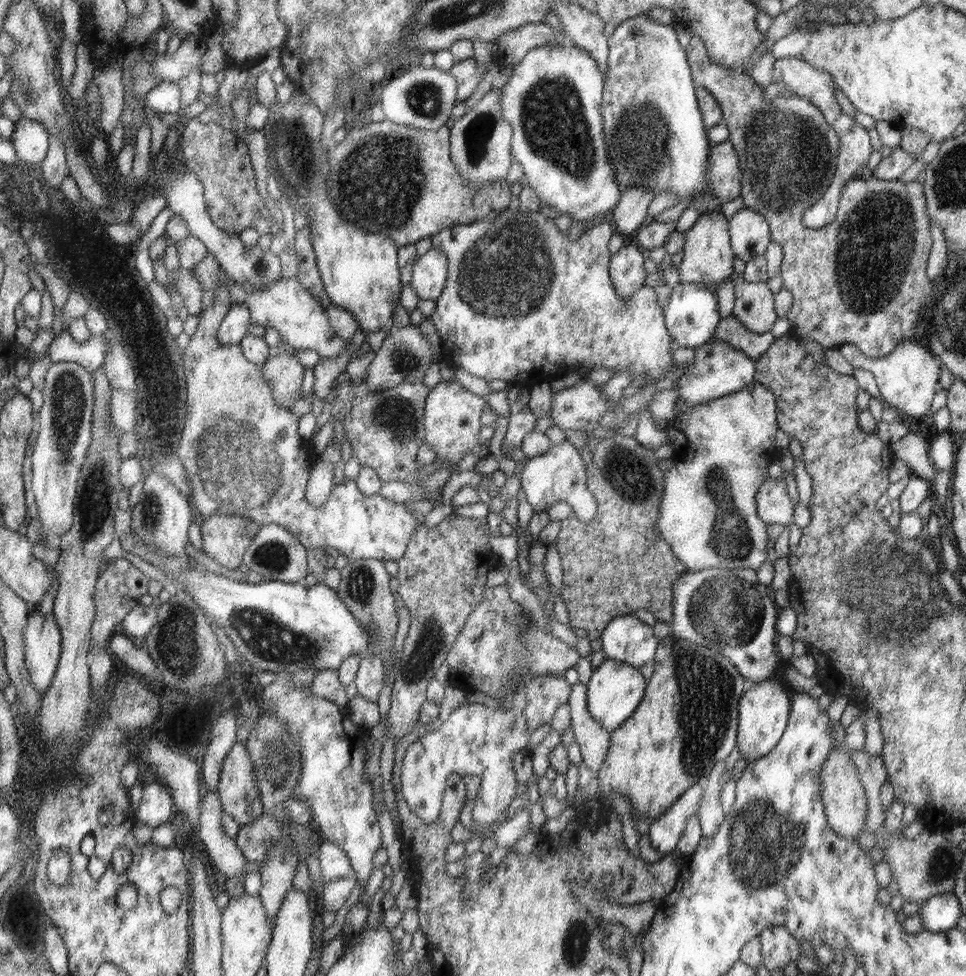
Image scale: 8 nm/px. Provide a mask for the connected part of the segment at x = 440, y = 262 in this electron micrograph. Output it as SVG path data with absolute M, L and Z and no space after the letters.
M430 249L417 257L410 284L419 298L438 300L444 292L449 274L448 255L445 251Z

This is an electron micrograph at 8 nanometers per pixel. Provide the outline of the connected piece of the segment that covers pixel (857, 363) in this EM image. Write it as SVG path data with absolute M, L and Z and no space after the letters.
M902 341L893 353L882 359L870 359L852 344L844 344L838 350L854 369L866 370L874 375L882 394L882 402L899 412L902 419L931 413L931 403L937 394L941 367L936 362L936 355L930 352L925 344Z

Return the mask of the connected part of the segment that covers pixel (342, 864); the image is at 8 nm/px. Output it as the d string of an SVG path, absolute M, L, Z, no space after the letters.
M323 839L317 850L322 878L326 883L354 874L350 858L340 846Z

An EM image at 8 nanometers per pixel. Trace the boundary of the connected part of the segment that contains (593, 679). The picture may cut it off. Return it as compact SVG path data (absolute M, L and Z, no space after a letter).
M607 658L593 670L586 685L588 711L596 719L596 722L612 732L625 724L636 712L638 705L645 698L644 688L648 687L646 686L646 678L640 674L640 669L632 668L630 663Z

